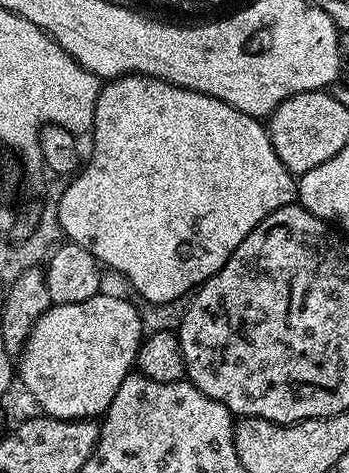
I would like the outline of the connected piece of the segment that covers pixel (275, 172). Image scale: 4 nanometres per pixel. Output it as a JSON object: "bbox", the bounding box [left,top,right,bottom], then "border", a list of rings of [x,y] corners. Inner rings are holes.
{"bbox":[56,75,298,303],"border":[[[123,75],[119,79],[108,80],[102,86],[97,104],[95,117],[91,128],[93,135],[93,156],[88,156],[87,162],[68,180],[69,191],[56,200],[57,216],[64,238],[70,243],[83,245],[87,253],[95,256],[102,268],[118,271],[135,290],[138,296],[147,301],[166,303],[188,296],[190,292],[208,281],[239,249],[239,245],[275,209],[290,206],[297,199],[298,180],[279,161],[275,149],[269,140],[266,124],[260,118],[243,113],[223,101],[210,95],[195,93],[191,89],[183,89],[179,85],[171,85],[162,79],[153,79],[149,75]]]}

